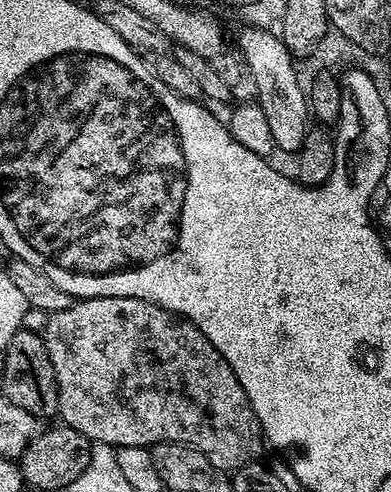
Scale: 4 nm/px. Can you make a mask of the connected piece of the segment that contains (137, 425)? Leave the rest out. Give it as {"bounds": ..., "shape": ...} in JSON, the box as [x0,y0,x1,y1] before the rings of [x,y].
{"bounds":[45,297,263,471],"shape":[[[84,297],[64,311],[45,318],[48,359],[56,371],[58,417],[91,443],[124,447],[153,447],[161,441],[192,445],[218,469],[233,471],[263,455],[260,419],[236,379],[236,371],[186,318],[135,297]]]}

